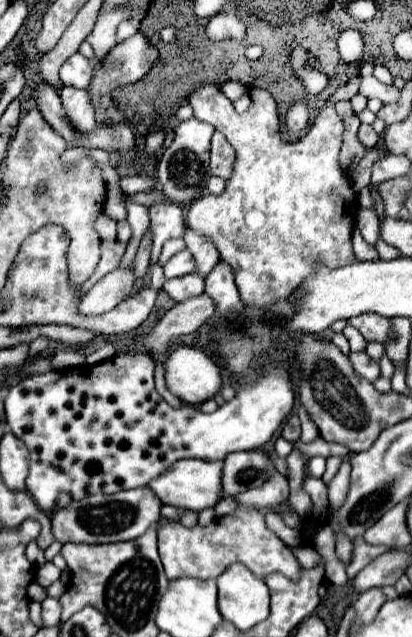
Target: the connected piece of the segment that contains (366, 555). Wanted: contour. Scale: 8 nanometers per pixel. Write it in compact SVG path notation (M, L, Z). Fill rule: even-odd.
M353 538L353 556L346 568L349 580L353 580L361 569L383 552L389 552L389 548L387 546L371 546L371 544L363 542L363 538Z

